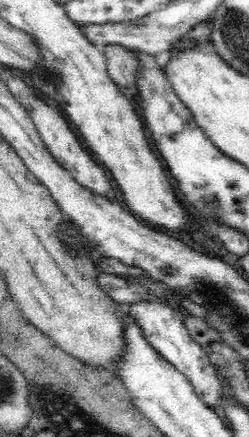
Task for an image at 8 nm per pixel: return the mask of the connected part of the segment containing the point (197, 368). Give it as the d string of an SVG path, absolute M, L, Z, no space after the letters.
M139 301L127 306L128 312L141 328L143 337L167 362L183 373L193 385L199 398L210 407L219 403L221 385L215 374L214 364L209 360L203 347L189 335L181 314L176 313L168 304L155 301Z

